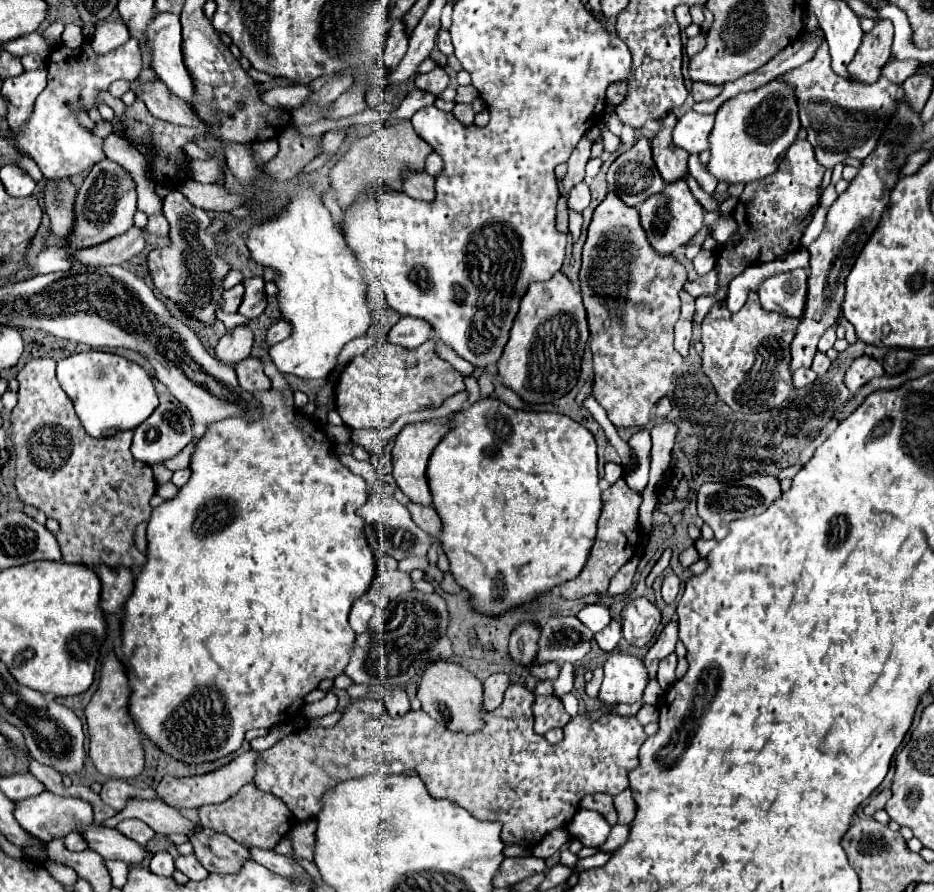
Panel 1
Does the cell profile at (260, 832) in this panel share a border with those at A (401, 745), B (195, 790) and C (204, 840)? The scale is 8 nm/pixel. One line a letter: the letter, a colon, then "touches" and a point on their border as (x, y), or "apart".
A: touches (276, 796)
B: touches (228, 798)
C: touches (225, 834)

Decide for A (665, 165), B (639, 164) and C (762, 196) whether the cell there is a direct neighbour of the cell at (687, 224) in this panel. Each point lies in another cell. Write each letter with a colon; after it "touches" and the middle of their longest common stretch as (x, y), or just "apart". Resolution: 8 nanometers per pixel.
A: touches (676, 180)
B: touches (651, 196)
C: apart

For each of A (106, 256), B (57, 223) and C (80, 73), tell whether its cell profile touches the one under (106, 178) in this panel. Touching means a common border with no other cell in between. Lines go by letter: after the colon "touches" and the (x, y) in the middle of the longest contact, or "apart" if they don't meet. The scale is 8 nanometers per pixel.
A: touches (105, 241)
B: touches (72, 222)
C: touches (95, 162)

